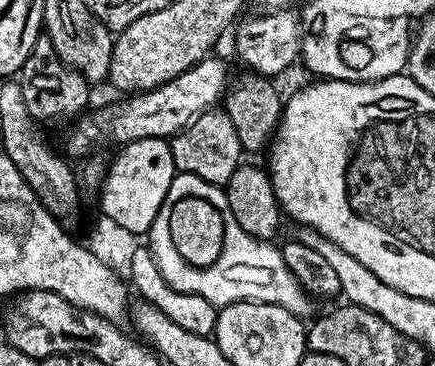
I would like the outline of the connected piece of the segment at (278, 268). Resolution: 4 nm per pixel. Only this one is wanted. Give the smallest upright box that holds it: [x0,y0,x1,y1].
[147,173,311,316]

